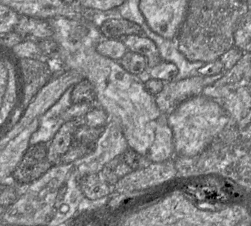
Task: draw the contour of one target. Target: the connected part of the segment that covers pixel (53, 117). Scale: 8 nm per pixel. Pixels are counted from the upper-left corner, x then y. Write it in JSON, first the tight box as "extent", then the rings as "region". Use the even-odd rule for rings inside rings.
{"extent":[30,86,74,146],"region":[[[74,86],[68,87],[60,99],[42,115],[37,130],[30,137],[30,146],[49,143],[61,125],[65,123],[61,113],[73,104],[71,101],[73,89]]]}

